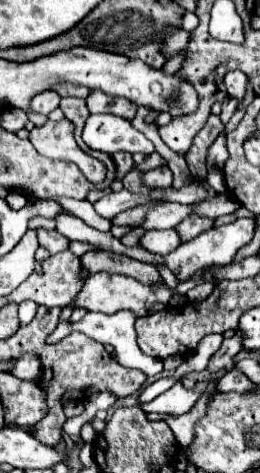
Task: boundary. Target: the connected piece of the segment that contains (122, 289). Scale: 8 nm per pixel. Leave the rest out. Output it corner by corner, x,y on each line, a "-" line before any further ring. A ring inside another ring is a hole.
98,272
86,278
86,284
82,286
80,294
70,302
70,306
82,306
94,312
106,312
106,314
114,314
118,310
132,310
138,316
148,316
156,310
162,310
168,306
172,292
168,288
160,288
160,290
150,290
144,284
136,284
134,278
126,278
126,276
118,276
118,274
106,274
106,272

